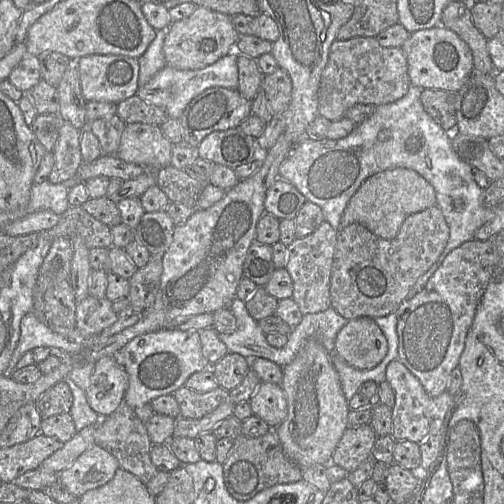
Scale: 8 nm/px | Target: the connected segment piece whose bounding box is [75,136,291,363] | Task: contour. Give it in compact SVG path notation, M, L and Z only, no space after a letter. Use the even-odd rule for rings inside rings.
M279 137L274 146L266 152L266 158L261 168L252 176L240 180L235 187L226 191L225 196L207 209L195 209L190 218L183 224L174 227L172 242L163 255L163 272L160 288L154 304L143 314L138 321L121 332L116 333L103 343L85 345L76 356L76 362L93 362L105 356L116 356L118 352L133 338L166 329L169 322L176 318L214 313L221 308L230 308L236 298L237 287L243 278L243 265L250 245L256 241L256 226L260 217L266 213L264 202L268 189L279 178L279 168L291 151L291 142L285 137Z

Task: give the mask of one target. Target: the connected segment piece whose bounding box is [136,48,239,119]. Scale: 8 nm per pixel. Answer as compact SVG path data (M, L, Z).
M235 48L215 63L197 70L178 70L166 65L157 72L144 86L139 87L136 95L146 103L162 108L168 118L179 119L188 104L199 94L207 89L223 87L227 89L238 89L238 67Z

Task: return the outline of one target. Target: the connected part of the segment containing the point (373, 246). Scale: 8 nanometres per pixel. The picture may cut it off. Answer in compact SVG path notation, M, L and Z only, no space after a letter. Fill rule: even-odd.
M436 204L410 214L392 239L381 238L358 223L341 228L331 270L331 307L347 320L396 313L417 279L439 259L449 238L449 226Z

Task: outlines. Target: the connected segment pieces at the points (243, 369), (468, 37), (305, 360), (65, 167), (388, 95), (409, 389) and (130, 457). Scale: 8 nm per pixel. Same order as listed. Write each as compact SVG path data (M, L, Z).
M228 353L212 368L219 386L227 391L238 387L250 370L250 360L237 353Z
M452 1L443 9L441 23L455 32L470 48L474 70L495 74L493 63L487 49L487 39L475 27L471 10L463 1Z
M308 339L293 361L283 367L281 385L287 397L288 414L275 431L284 452L302 469L331 464L332 455L349 427L350 408L330 355L317 339Z
M62 121L53 149L55 163L48 177L51 183L68 182L76 176L78 169L84 163L80 149L82 131L71 123Z
M375 37L336 39L320 80L318 113L335 122L357 104L378 106L395 102L408 93L409 86L408 63L400 47L383 47Z
M398 359L392 360L386 369L386 381L395 393L392 408L392 436L395 441L422 443L432 434L442 432L446 415L453 405L454 397L447 391L439 396L427 394L421 382Z
M125 402L110 415L102 417L96 425L94 444L112 454L119 462L120 468L134 474L146 485L158 472L151 460L151 448L153 446L149 434L143 423L136 415L135 409Z

